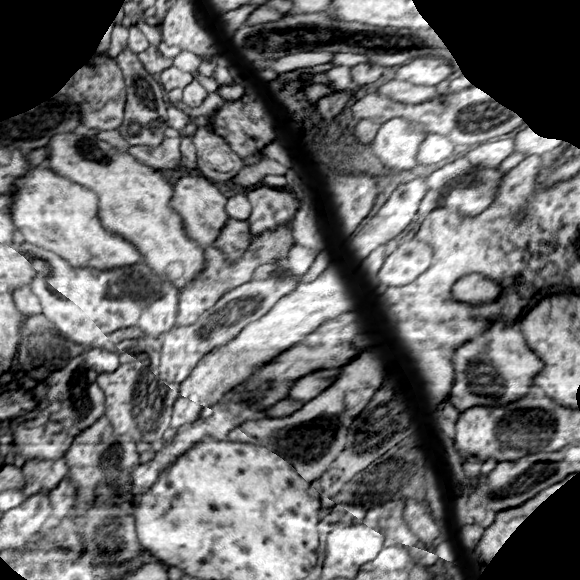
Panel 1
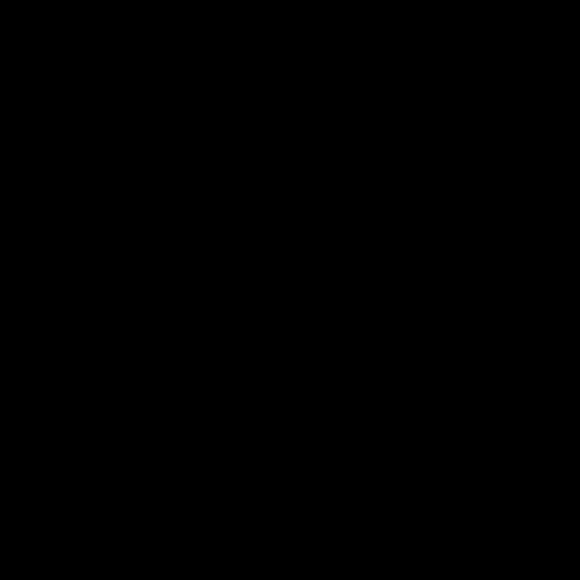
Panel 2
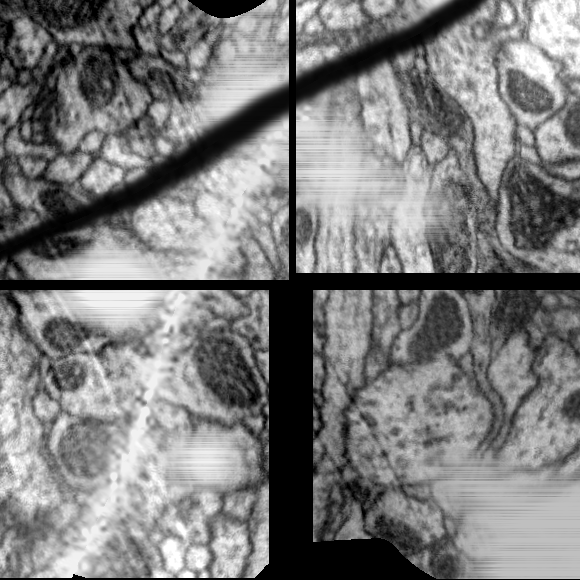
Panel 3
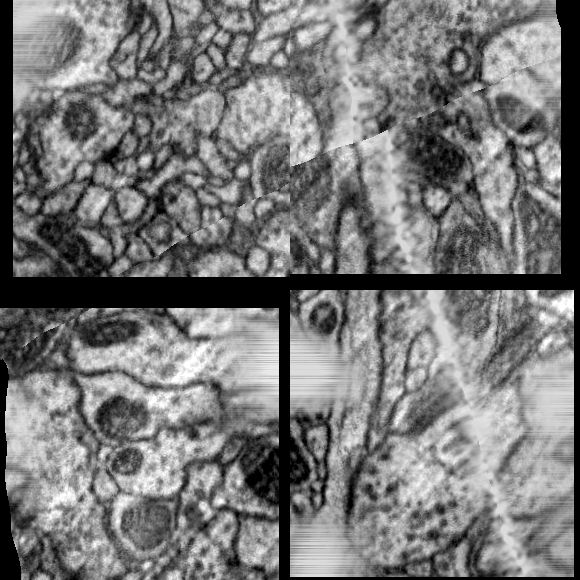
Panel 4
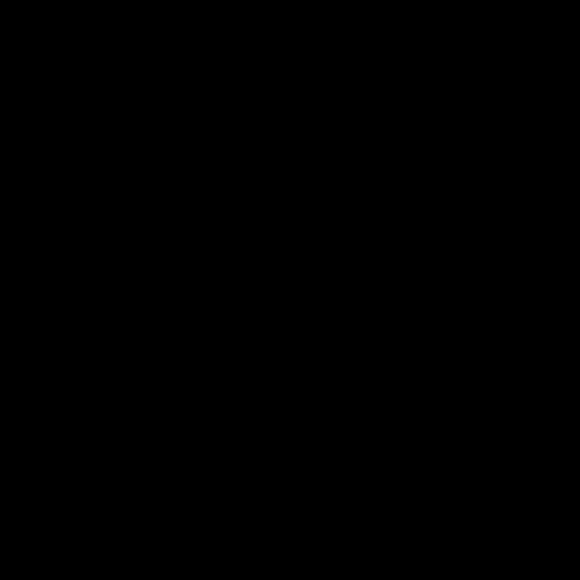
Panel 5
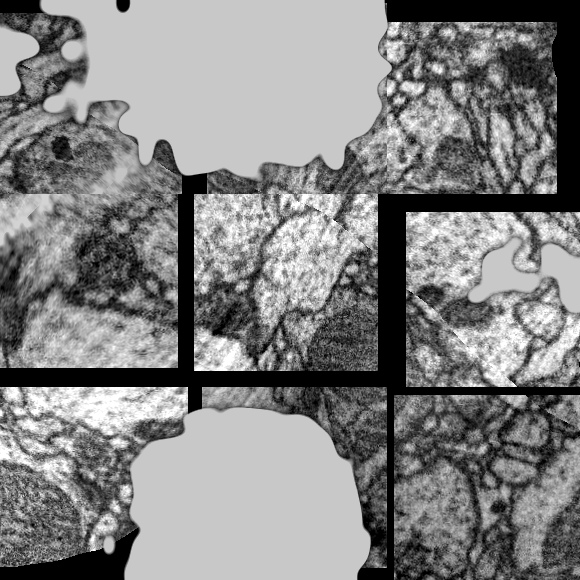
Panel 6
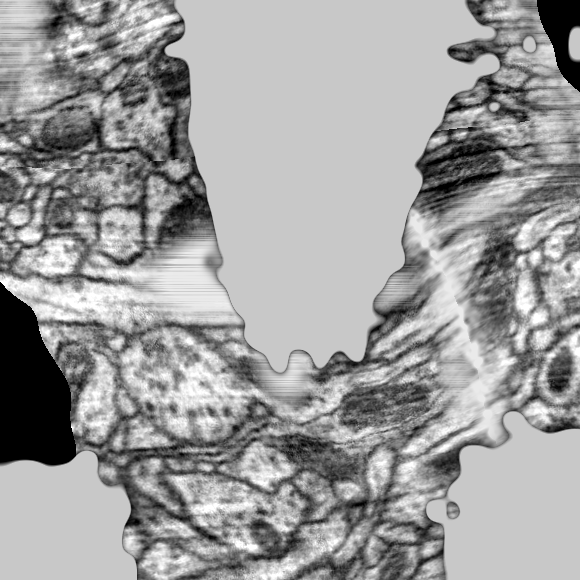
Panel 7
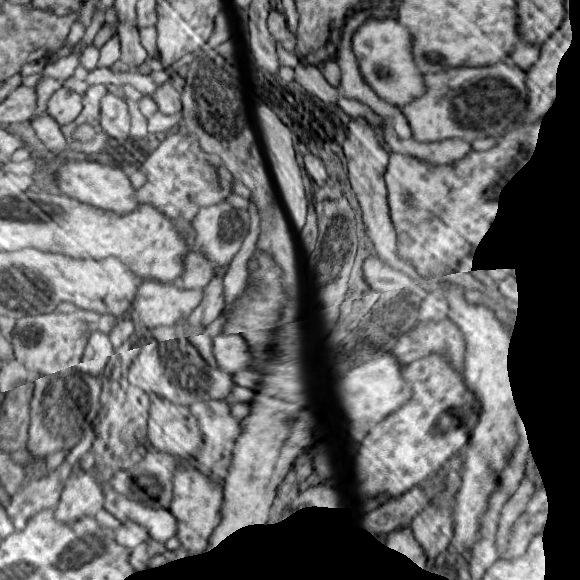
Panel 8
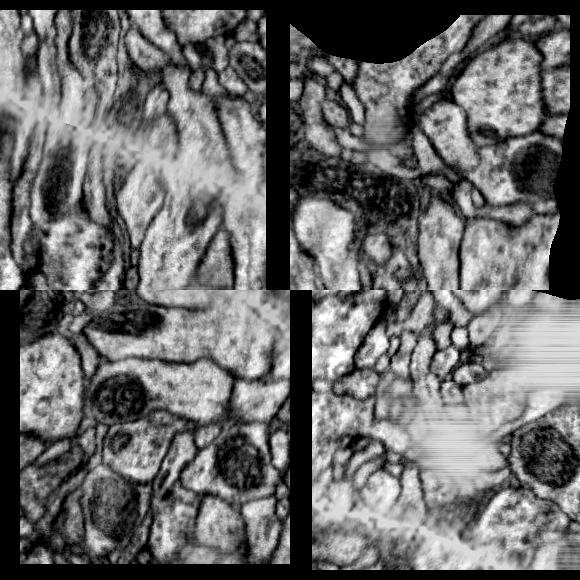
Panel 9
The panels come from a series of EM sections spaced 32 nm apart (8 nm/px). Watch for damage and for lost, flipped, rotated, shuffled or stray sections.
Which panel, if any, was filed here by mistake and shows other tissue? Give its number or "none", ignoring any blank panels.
6

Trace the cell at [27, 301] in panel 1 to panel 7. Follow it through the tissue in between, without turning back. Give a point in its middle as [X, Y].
[110, 82]

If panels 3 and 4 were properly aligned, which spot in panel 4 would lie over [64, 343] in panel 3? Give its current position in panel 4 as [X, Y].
[120, 430]

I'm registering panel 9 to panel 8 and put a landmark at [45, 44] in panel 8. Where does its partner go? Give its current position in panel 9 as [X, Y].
[350, 430]

